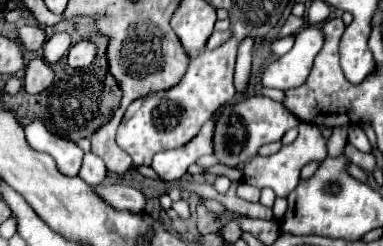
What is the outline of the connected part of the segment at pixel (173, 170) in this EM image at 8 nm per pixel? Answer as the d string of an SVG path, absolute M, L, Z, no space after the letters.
M210 118L196 134L196 138L192 138L184 146L158 152L152 160L152 170L158 172L158 176L172 176L172 180L184 176L186 168L194 164L196 158L204 154L212 154L212 126L214 126L214 118Z

